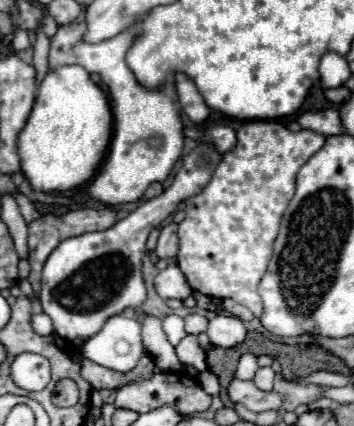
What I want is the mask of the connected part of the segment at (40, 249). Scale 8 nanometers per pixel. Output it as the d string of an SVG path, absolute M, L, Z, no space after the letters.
M111 208L73 210L61 218L43 216L29 224L29 260L45 260L49 250L55 250L59 242L85 232L107 230L115 222L115 210Z

